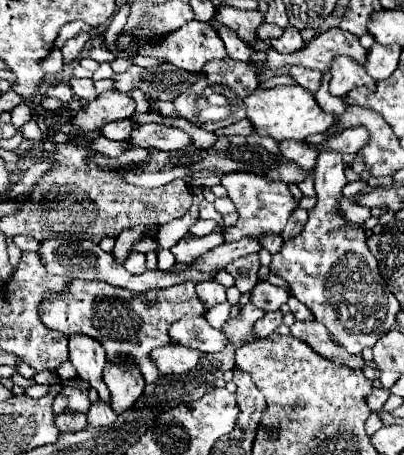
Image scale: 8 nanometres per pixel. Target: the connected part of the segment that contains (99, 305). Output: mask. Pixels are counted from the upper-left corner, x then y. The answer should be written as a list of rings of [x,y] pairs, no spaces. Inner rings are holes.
[[[73,279],[65,291],[45,293],[39,305],[39,317],[49,329],[65,335],[87,333],[105,347],[109,359],[129,355],[139,365],[147,383],[155,383],[159,377],[159,369],[155,369],[155,363],[149,361],[147,353],[155,347],[171,345],[171,337],[167,333],[171,323],[179,321],[183,315],[195,313],[205,315],[205,305],[199,301],[193,281],[157,289],[155,293],[131,293],[127,289],[115,289],[103,281]]]

